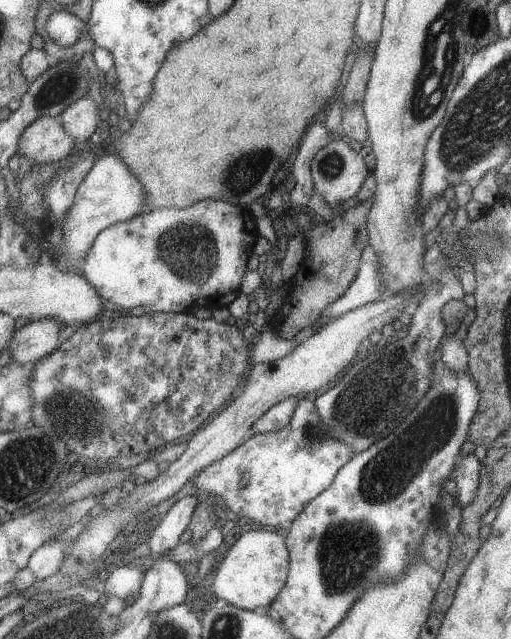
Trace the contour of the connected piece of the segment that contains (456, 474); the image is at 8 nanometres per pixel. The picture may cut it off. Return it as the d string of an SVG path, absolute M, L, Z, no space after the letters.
M474 453L462 454L455 462L454 470L449 476L455 482L455 495L459 507L471 503L479 481L479 468L482 462L476 459Z

